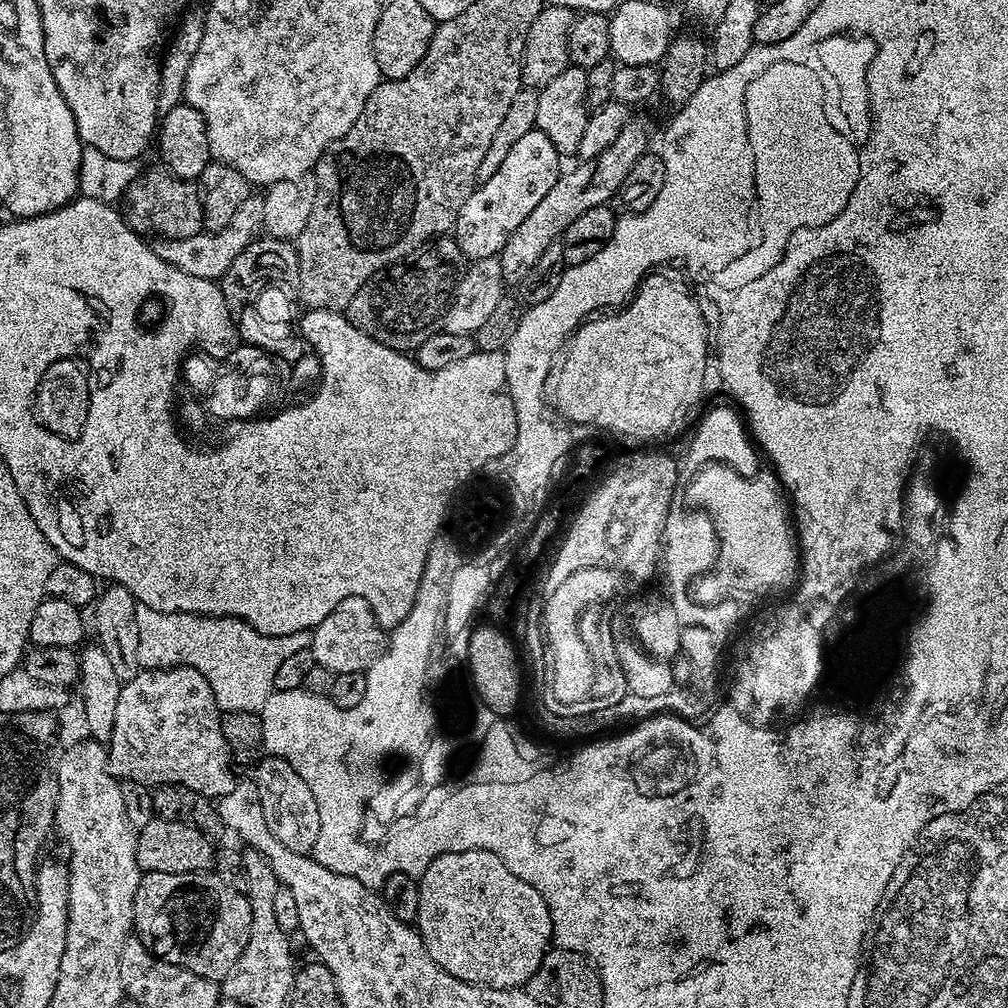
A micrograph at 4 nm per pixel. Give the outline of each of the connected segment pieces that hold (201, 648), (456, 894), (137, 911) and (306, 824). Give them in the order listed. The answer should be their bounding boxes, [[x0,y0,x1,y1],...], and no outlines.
[[193,616,311,713],[414,848,553,988],[132,870,252,982],[254,755,320,856]]

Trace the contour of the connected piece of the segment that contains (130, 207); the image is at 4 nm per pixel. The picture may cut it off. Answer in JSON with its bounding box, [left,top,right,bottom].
[122,166,204,240]

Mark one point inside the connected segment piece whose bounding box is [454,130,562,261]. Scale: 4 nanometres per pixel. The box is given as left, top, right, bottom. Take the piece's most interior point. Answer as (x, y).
(496, 207)

